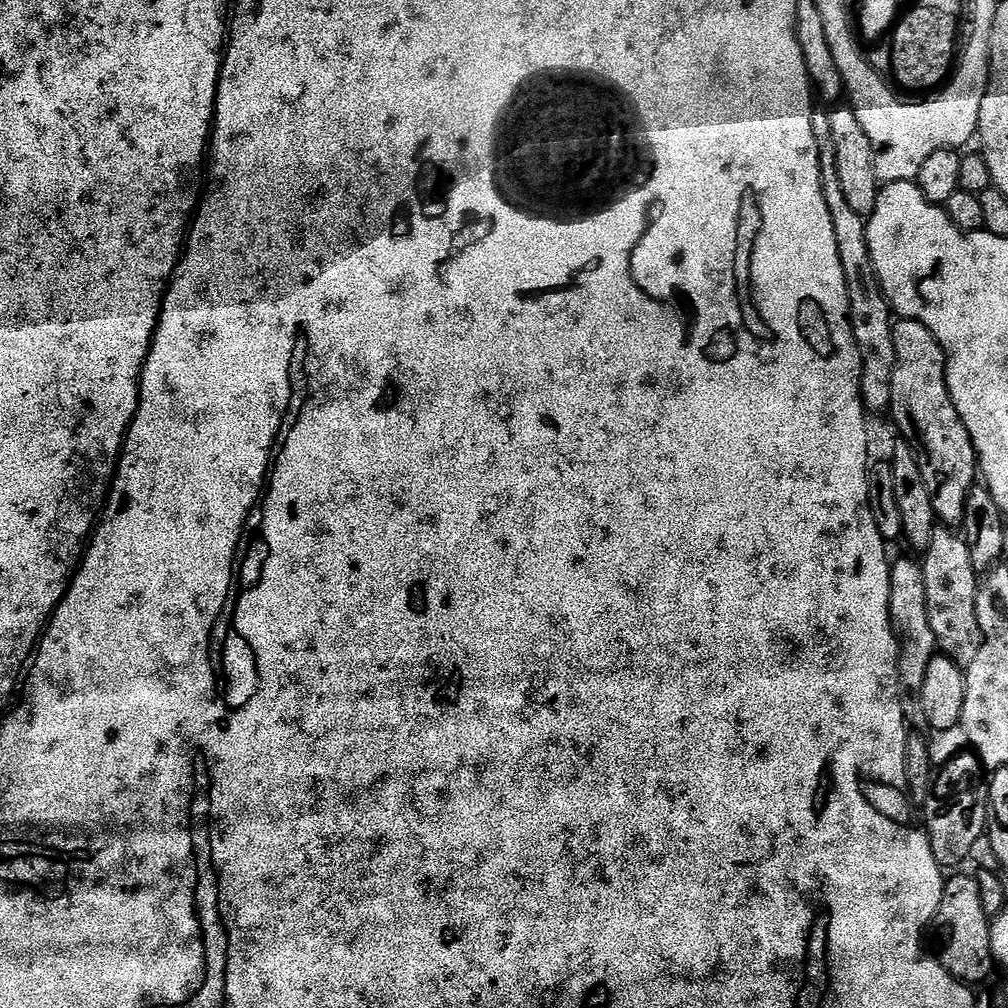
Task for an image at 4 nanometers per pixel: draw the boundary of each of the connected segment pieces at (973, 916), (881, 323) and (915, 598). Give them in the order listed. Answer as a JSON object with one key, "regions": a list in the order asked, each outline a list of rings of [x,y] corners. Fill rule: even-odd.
{"regions":[[[[975,875],[956,876],[953,880],[951,877],[944,885],[942,902],[936,911],[936,919],[930,925],[930,940],[932,936],[933,942],[936,943],[937,953],[935,952],[935,955],[942,967],[962,984],[977,986],[976,984],[982,983],[991,974],[992,968],[994,972],[992,943],[990,942],[991,933],[990,917],[986,914],[986,910],[982,910],[982,894]]],[[[813,111],[814,142],[818,142],[818,158],[822,174],[822,194],[830,209],[830,222],[834,222],[834,238],[838,242],[838,258],[842,258],[842,270],[846,274],[848,287],[848,312],[852,315],[854,338],[858,342],[860,357],[864,365],[860,371],[860,399],[869,413],[887,413],[892,407],[892,379],[896,369],[896,351],[892,325],[894,313],[884,296],[876,277],[874,262],[870,258],[868,225],[865,217],[854,214],[842,195],[842,182],[838,178],[838,150],[834,150],[834,130],[830,130],[828,112]]],[[[910,558],[891,563],[890,618],[892,632],[900,644],[900,701],[904,718],[916,730],[928,728],[926,710],[922,710],[922,681],[930,662],[938,654],[934,630],[930,630],[930,614],[926,606],[926,586],[923,565]]]]}

